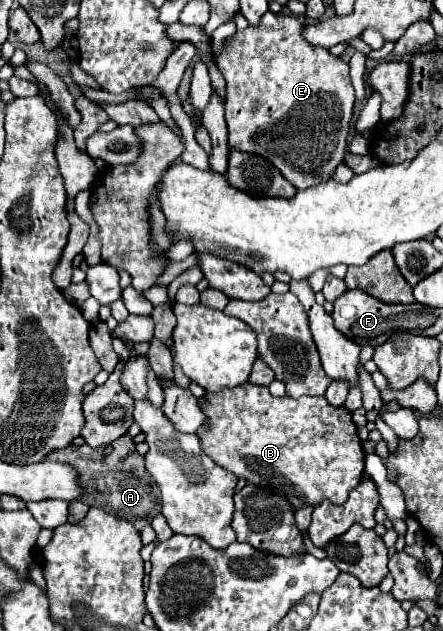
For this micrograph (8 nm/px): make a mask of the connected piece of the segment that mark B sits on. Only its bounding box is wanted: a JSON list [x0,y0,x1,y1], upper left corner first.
[198,384,364,510]

